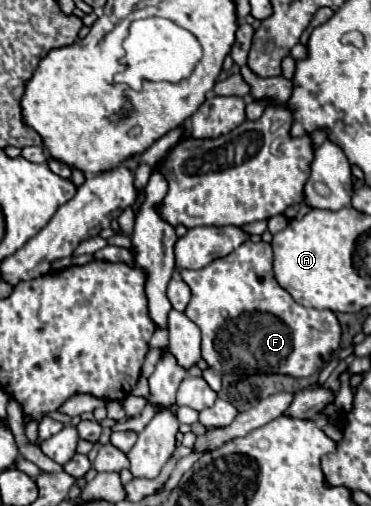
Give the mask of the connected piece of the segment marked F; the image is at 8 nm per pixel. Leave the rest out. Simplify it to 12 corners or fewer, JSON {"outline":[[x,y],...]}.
{"outline":[[245,240],[199,270],[189,320],[217,374],[319,372],[331,310],[303,308]]}

